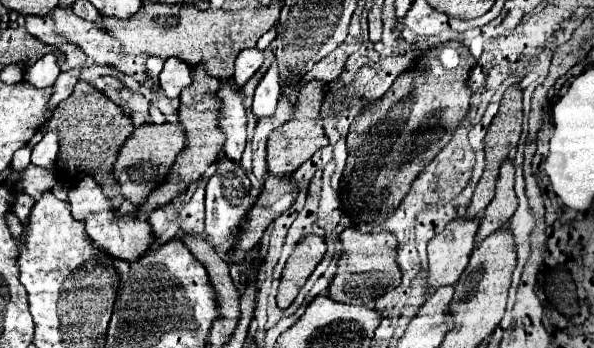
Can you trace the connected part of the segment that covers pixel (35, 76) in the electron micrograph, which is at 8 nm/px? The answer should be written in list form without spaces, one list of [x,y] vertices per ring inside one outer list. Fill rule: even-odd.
[[[44,55],[24,73],[24,81],[28,81],[30,85],[34,85],[38,89],[46,89],[46,87],[52,87],[58,73],[60,73],[60,67],[56,65],[56,57]]]

